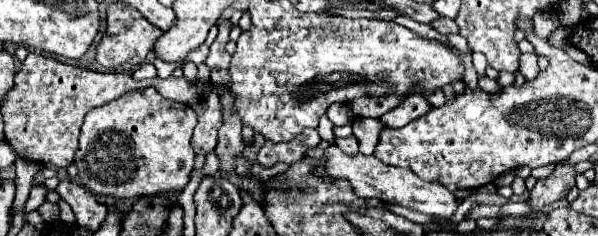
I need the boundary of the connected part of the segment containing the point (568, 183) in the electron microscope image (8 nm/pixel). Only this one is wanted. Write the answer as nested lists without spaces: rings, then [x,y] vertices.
[[[556,165],[552,175],[538,179],[534,189],[530,191],[530,205],[534,211],[540,211],[542,207],[560,201],[568,195],[568,191],[576,185],[576,169],[574,165]]]

